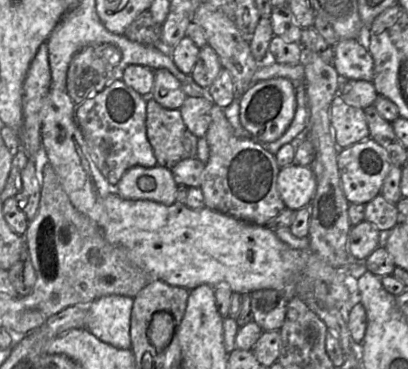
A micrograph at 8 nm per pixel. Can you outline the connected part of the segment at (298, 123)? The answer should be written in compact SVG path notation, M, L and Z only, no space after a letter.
M294 83L296 93L296 112L294 118L285 133L276 141L260 143L272 155L276 155L280 148L289 143L295 144L307 129L309 129L309 111L307 108L305 83Z

